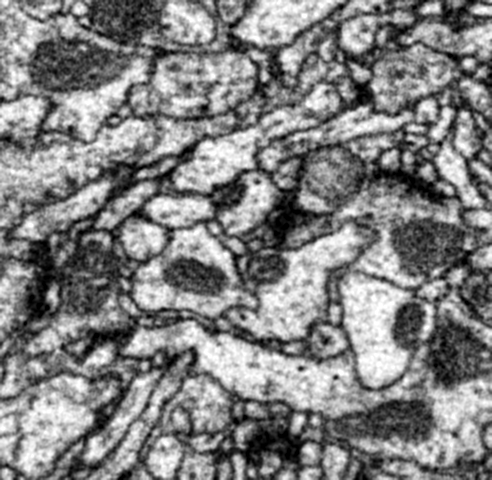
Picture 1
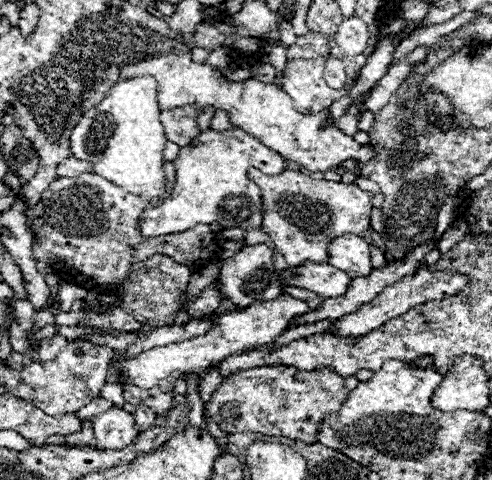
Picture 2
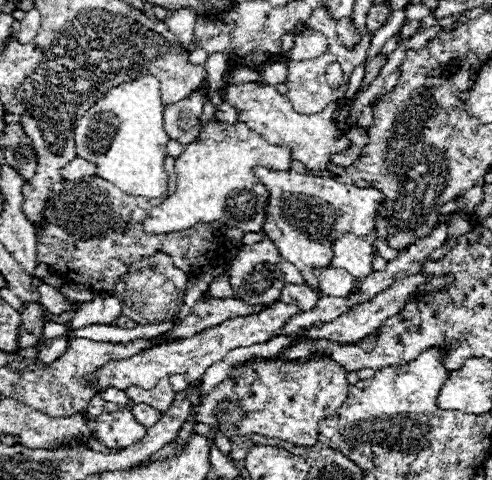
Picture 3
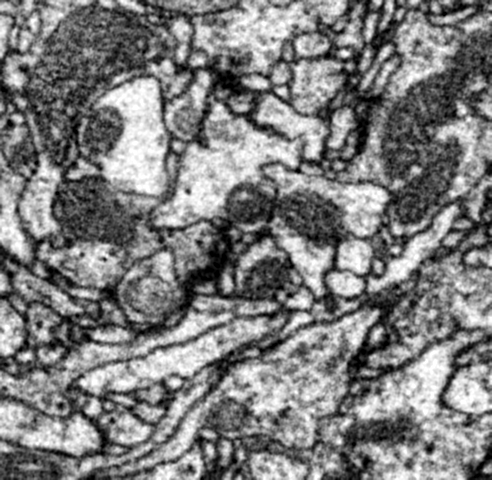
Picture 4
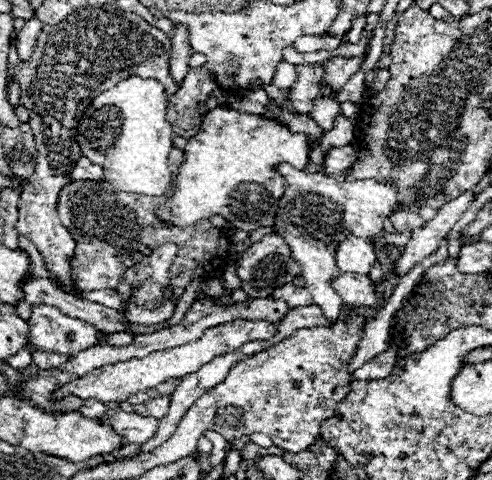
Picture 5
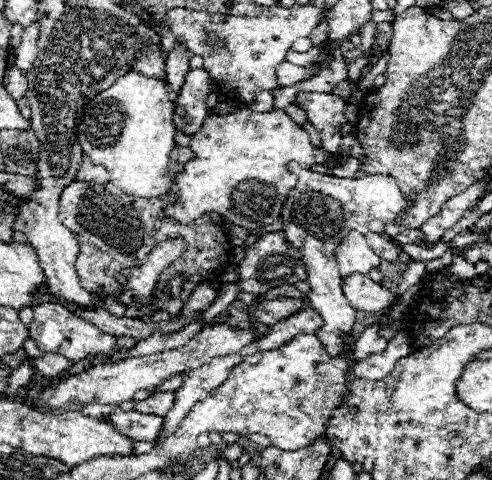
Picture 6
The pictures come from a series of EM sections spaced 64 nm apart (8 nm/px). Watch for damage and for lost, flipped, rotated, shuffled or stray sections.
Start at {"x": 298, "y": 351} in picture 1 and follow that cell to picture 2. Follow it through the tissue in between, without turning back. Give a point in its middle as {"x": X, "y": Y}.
{"x": 222, "y": 122}

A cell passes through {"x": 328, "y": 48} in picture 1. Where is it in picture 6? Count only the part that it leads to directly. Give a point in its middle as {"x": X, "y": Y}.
{"x": 158, "y": 405}

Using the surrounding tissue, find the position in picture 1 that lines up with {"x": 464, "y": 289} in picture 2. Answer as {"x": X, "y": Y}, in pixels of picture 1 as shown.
{"x": 23, "y": 220}

